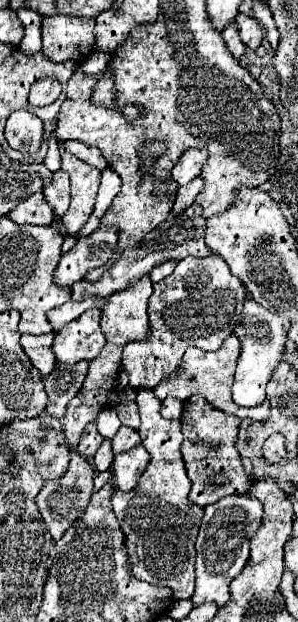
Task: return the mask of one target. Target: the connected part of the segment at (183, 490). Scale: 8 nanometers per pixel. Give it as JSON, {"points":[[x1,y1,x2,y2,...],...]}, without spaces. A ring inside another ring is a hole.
{"points":[[139,389,135,401,141,417,137,433,141,435,141,445,149,451,151,461,141,475,137,489,127,493,115,491,113,511,125,533,133,575,151,585,171,587,175,599,189,599,195,589,195,539,203,519,203,507,193,505,187,497,191,481,179,451,183,441,181,423,161,417,161,401,149,389]]}

